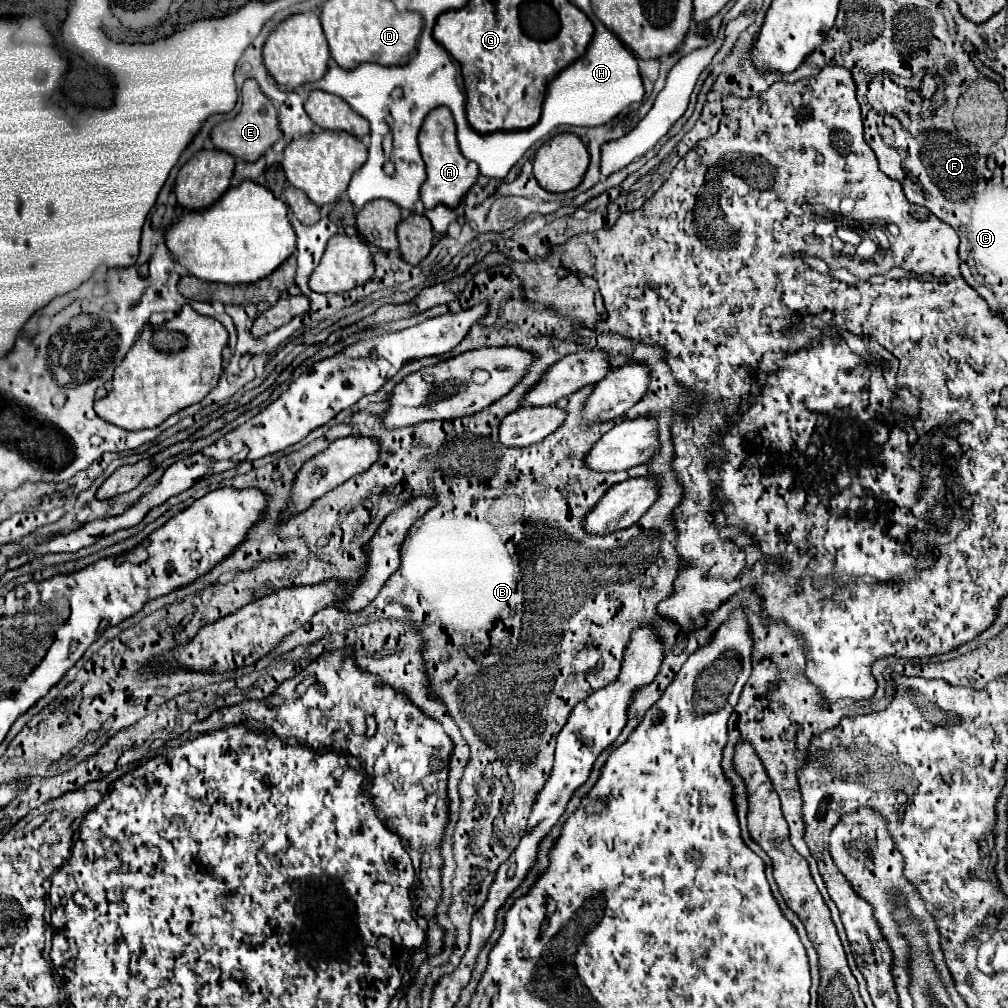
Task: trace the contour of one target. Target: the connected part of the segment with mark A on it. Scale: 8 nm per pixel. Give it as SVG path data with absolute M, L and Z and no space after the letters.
M436 107L426 115L422 129L418 133L418 145L420 145L422 159L426 163L426 175L428 175L424 185L420 187L420 199L422 199L424 207L434 209L438 203L448 205L448 207L456 207L460 203L460 199L468 193L468 189L476 183L478 165L468 161L460 153L458 141L456 141L454 119L452 119L448 107Z

